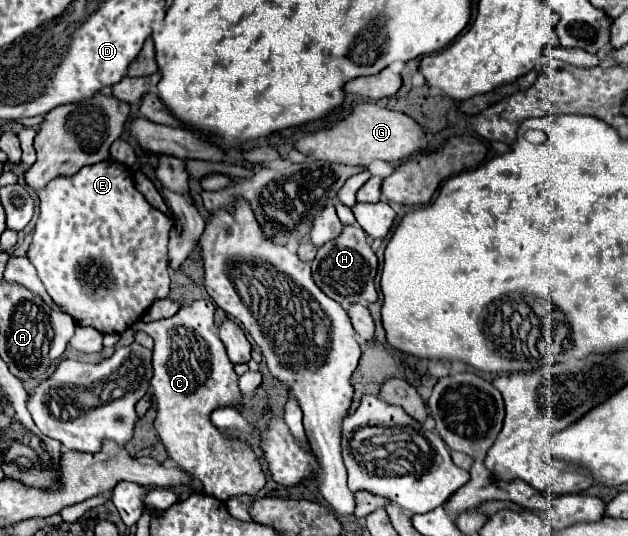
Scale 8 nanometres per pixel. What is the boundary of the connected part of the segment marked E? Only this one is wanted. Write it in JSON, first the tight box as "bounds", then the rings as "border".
{"bounds":[28,160,174,334],"border":[[[116,160],[84,166],[74,176],[58,176],[38,192],[40,216],[32,232],[28,260],[36,266],[38,278],[48,294],[80,326],[92,326],[102,334],[122,334],[156,302],[168,296],[168,240],[174,220],[150,206],[134,188],[130,168]]]}

